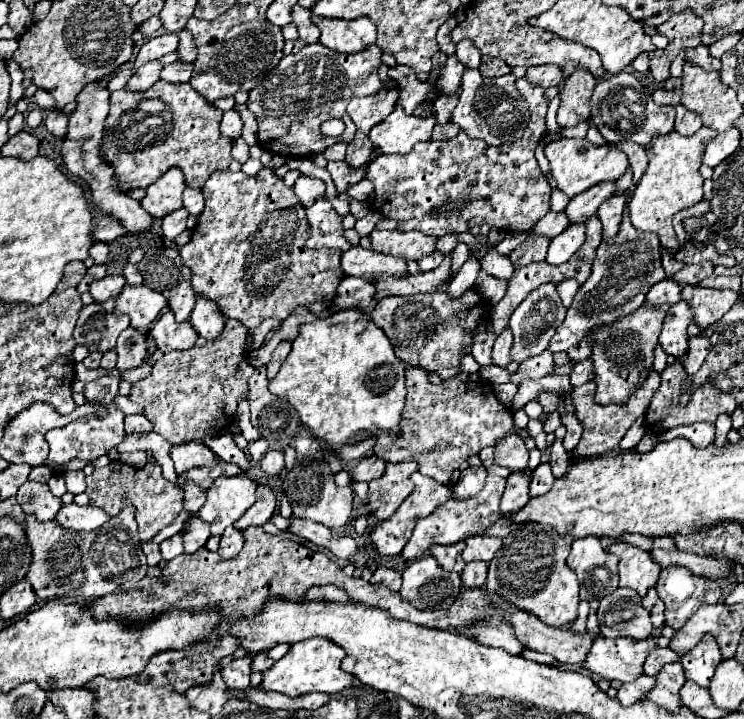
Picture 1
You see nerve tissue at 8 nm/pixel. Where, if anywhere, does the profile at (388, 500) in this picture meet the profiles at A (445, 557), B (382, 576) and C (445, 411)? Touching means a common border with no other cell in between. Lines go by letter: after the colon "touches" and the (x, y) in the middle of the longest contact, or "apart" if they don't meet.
A: apart
B: apart
C: touches (404, 461)

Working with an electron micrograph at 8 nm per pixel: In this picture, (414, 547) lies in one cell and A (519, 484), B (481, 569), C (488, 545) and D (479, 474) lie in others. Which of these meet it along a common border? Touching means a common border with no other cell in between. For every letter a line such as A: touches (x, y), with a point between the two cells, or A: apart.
A: touches (501, 498)
B: apart
C: touches (473, 535)
D: touches (473, 495)

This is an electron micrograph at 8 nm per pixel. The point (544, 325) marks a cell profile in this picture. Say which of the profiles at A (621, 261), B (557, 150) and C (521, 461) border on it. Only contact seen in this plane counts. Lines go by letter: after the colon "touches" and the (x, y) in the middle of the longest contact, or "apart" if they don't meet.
A: touches (556, 328)
B: apart
C: apart

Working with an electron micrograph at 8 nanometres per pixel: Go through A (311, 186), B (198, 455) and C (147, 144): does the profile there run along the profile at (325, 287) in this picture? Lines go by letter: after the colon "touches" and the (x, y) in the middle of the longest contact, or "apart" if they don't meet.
A: touches (297, 198)
B: apart
C: touches (212, 174)

